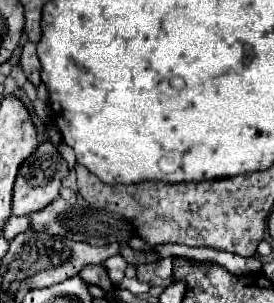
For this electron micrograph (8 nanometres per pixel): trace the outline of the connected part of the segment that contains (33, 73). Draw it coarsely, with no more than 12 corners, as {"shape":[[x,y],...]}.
{"shape":[[27,42],[21,50],[21,66],[35,86],[41,82],[37,44]]}

